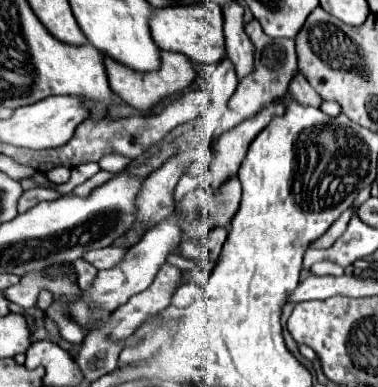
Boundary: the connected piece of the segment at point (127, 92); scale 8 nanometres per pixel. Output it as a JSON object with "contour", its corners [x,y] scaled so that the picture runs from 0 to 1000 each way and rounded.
{"contour":[[[426,134],[426,176],[415,186],[394,186],[394,191],[373,191],[373,186],[352,186],[331,171],[320,171],[315,160],[283,150],[278,155],[283,171],[283,196],[294,212],[294,233],[304,233],[304,243],[336,264],[341,274],[389,289],[405,284],[421,264],[442,258],[458,243],[484,238],[495,222],[505,222],[521,207],[521,181],[511,176],[505,155],[484,140],[463,140],[463,134]]]}

